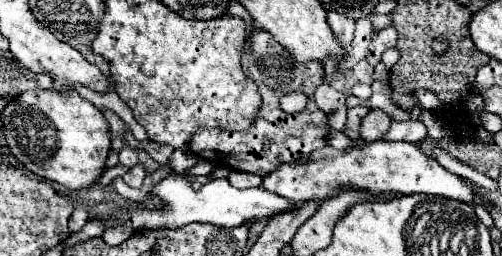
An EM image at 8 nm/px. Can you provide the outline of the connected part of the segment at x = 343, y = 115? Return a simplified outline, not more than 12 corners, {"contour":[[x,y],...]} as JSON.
{"contour":[[323,83],[315,91],[317,107],[331,129],[347,121],[347,95]]}

